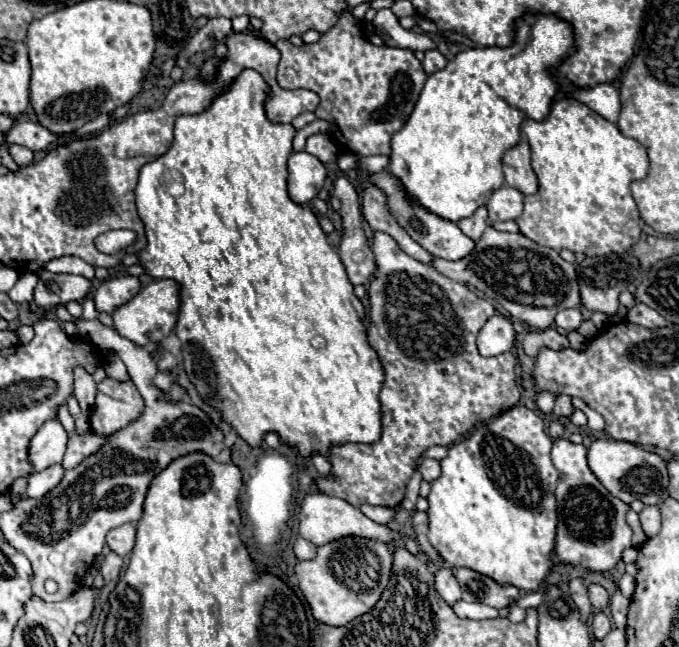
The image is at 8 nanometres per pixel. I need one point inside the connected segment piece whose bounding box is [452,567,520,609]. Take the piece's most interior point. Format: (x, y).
(475, 587)

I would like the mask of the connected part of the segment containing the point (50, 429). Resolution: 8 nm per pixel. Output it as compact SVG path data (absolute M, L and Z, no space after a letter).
M58 419L46 421L28 445L28 461L32 461L30 473L38 473L48 469L50 465L62 463L66 443L68 443L68 435L60 425L60 421Z

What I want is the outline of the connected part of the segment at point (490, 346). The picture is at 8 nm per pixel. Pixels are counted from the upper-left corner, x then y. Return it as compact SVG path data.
M494 315L478 333L478 351L484 357L506 353L514 347L514 327L506 317Z

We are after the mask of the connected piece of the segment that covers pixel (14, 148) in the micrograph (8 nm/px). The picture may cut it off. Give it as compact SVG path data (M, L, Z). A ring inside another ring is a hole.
M10 145L10 155L12 155L12 159L14 159L20 167L30 165L30 163L32 163L32 159L34 159L32 151L30 151L30 149L26 149L26 147L20 147L20 145Z

